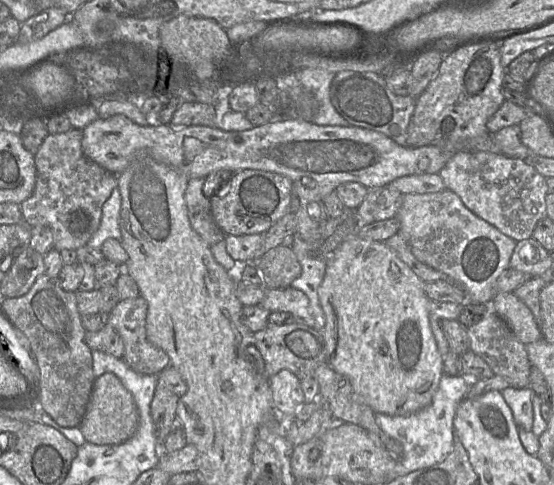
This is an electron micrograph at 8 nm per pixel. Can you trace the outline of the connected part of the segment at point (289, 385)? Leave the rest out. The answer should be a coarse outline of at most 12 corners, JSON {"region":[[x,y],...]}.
{"region":[[283,369],[269,378],[274,407],[293,419],[304,403],[300,380]]}

